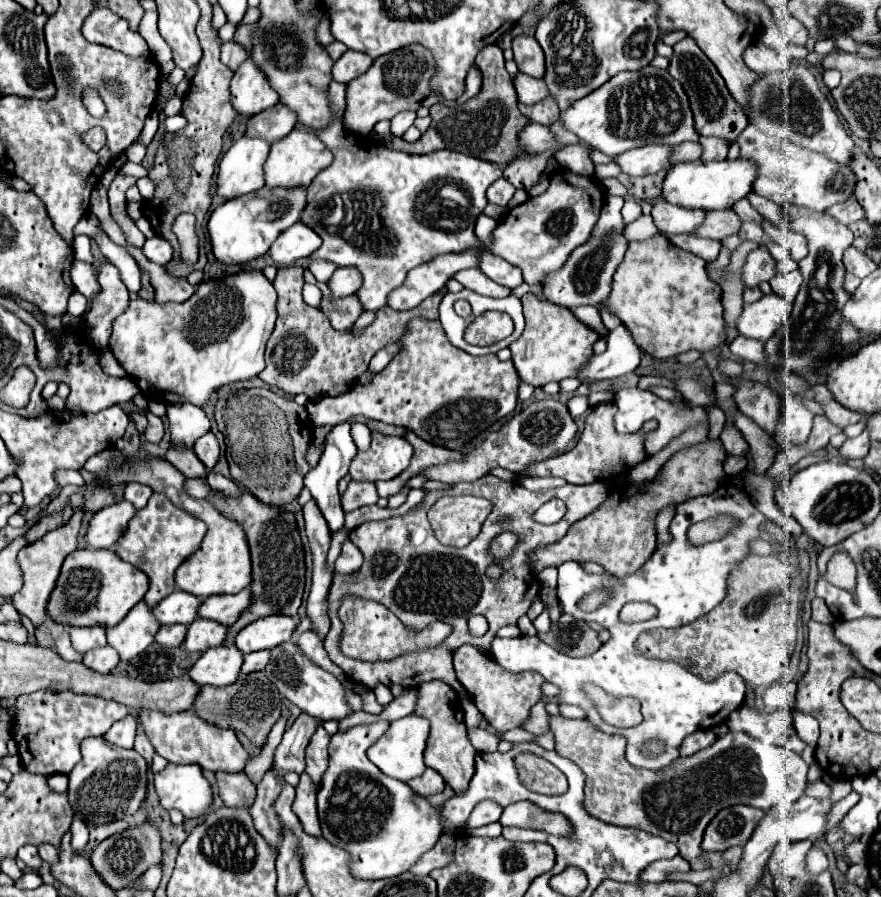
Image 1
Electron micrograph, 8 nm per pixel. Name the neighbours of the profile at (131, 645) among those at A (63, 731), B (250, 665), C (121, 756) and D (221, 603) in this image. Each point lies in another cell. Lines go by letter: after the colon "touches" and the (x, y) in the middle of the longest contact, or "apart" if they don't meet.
A: apart
B: apart
C: apart
D: apart

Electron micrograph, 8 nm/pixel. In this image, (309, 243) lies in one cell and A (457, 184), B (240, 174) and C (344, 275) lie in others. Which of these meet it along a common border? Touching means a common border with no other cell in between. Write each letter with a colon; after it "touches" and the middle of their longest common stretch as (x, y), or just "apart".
A: touches (317, 234)
B: apart
C: apart

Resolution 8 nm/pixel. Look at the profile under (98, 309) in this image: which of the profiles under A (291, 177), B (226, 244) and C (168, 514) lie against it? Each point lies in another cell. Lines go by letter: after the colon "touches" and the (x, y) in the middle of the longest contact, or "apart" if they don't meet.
A: apart
B: apart
C: apart

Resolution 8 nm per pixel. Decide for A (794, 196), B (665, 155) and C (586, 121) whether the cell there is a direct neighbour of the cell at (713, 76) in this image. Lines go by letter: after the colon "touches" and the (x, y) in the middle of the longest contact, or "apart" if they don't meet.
A: touches (742, 131)
B: apart
C: touches (688, 100)

